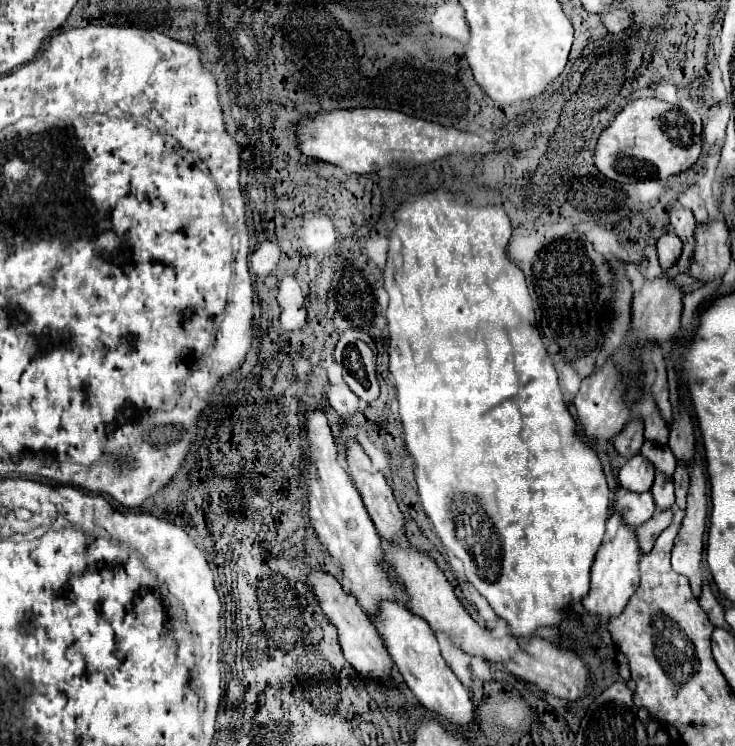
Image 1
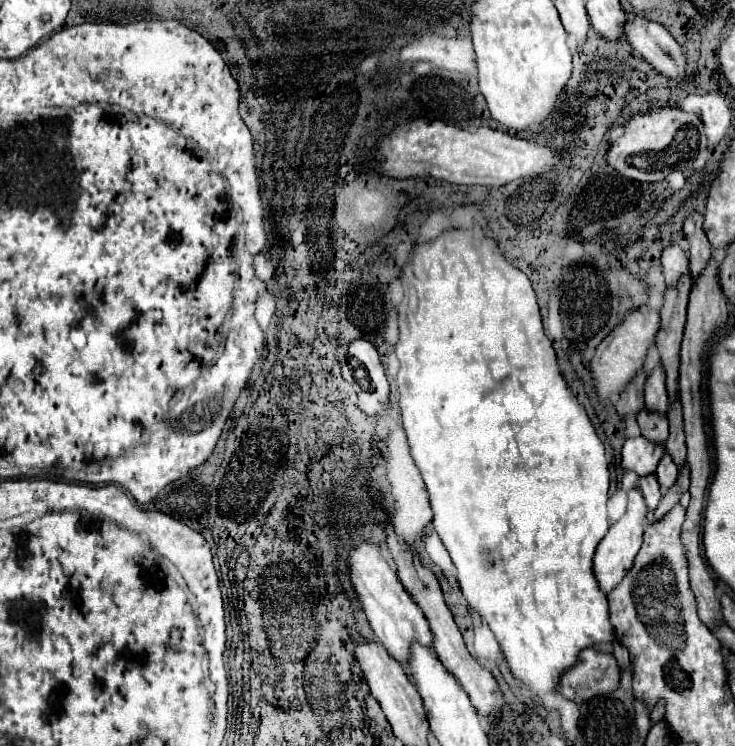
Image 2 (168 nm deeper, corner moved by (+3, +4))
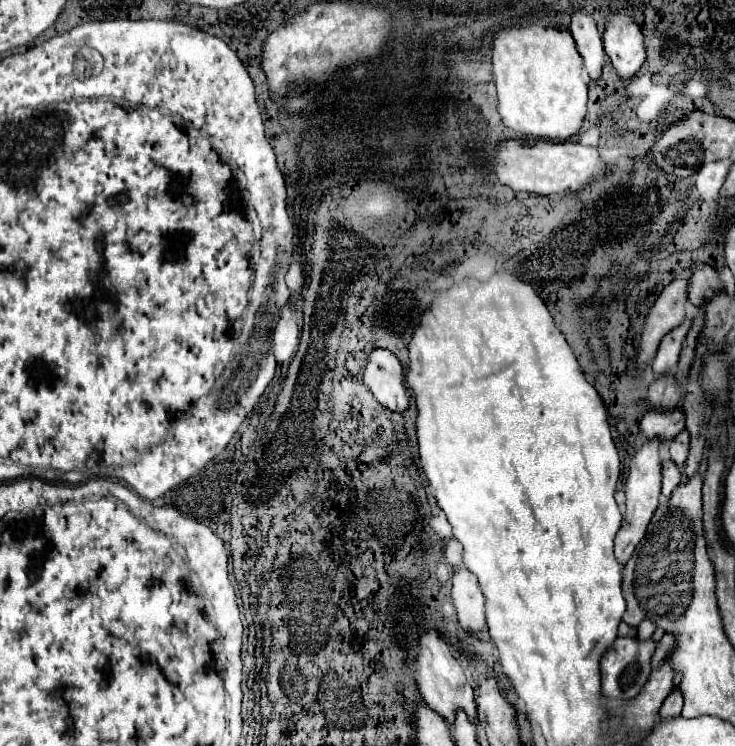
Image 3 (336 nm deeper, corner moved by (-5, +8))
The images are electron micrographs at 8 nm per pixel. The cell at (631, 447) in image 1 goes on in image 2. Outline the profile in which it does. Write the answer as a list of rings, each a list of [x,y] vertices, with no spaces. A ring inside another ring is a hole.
[[[641,374],[641,378],[635,378],[635,382],[629,384],[629,390],[625,390],[625,394],[621,394],[621,398],[617,398],[615,402],[615,410],[619,414],[621,420],[635,416],[643,410],[643,384],[645,384],[647,374]]]

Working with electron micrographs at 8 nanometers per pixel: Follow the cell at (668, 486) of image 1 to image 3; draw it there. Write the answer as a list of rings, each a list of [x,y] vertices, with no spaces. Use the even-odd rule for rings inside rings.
[[[683,430],[681,434],[677,434],[671,444],[669,444],[669,454],[671,454],[671,460],[677,462],[679,466],[685,464],[687,460],[687,454],[689,454],[689,432]]]

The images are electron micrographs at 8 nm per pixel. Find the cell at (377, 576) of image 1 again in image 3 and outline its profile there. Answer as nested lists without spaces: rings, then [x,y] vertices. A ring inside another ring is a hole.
[[[429,630],[421,634],[419,646],[417,646],[417,658],[415,658],[415,682],[423,694],[423,700],[431,710],[435,710],[439,716],[443,716],[453,728],[455,714],[463,710],[469,716],[469,722],[475,722],[477,718],[477,702],[475,702],[475,690],[471,684],[471,678],[467,676],[463,664],[455,658],[445,638],[441,638],[435,630]]]

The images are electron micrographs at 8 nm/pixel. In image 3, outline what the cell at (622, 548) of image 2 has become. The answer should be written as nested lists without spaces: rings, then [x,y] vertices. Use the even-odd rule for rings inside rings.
[[[653,438],[653,440],[645,440],[639,450],[635,452],[635,456],[631,458],[631,464],[629,464],[629,476],[627,476],[627,482],[625,482],[625,494],[627,494],[627,514],[623,518],[623,526],[619,528],[617,532],[617,538],[615,538],[615,556],[621,564],[625,564],[635,546],[639,544],[639,540],[643,538],[645,530],[647,530],[647,524],[653,516],[653,510],[657,508],[657,500],[659,500],[659,494],[661,494],[661,456],[659,456],[659,446],[661,446],[661,440],[659,438]]]

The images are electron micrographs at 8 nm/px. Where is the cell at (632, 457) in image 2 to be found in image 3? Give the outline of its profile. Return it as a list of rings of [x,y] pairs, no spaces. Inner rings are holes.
[[[679,406],[673,408],[673,410],[651,408],[641,418],[643,438],[657,438],[659,436],[663,442],[669,442],[681,430],[685,430],[685,414],[683,414],[683,410]]]

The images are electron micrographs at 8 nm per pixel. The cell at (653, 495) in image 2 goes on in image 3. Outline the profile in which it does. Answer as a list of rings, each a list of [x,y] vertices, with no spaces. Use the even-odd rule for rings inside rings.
[[[669,443],[660,446],[660,456],[662,460],[662,487],[661,492],[669,496],[681,482],[681,468],[669,458]]]

